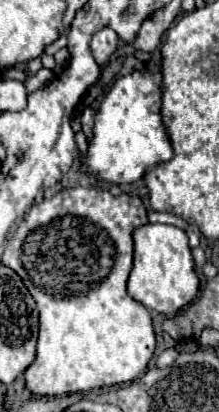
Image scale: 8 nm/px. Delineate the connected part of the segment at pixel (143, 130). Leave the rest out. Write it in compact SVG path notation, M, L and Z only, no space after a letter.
M150 67L116 79L96 113L94 139L88 147L88 169L92 175L108 183L126 185L142 179L146 169L174 157L162 123L162 83L162 71Z

